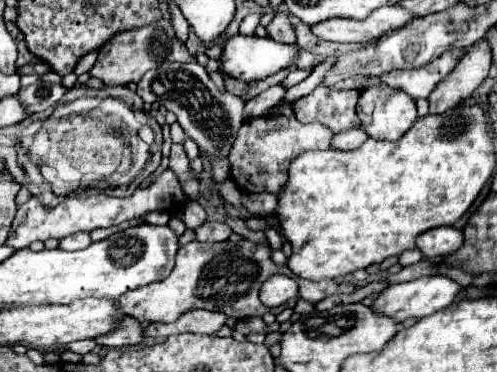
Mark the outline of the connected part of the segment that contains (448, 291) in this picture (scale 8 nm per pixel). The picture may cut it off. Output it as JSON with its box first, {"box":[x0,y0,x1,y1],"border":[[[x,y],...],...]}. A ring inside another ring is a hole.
{"box":[371,275,459,323],"border":[[[433,275],[433,277],[419,277],[419,279],[413,279],[413,281],[397,283],[397,285],[391,285],[387,289],[383,289],[377,295],[377,299],[371,303],[371,311],[379,313],[379,315],[387,315],[395,323],[403,323],[409,317],[421,319],[421,317],[433,315],[433,313],[449,307],[457,293],[459,293],[459,285],[455,281],[451,281],[451,279],[437,277],[437,275]]]}

